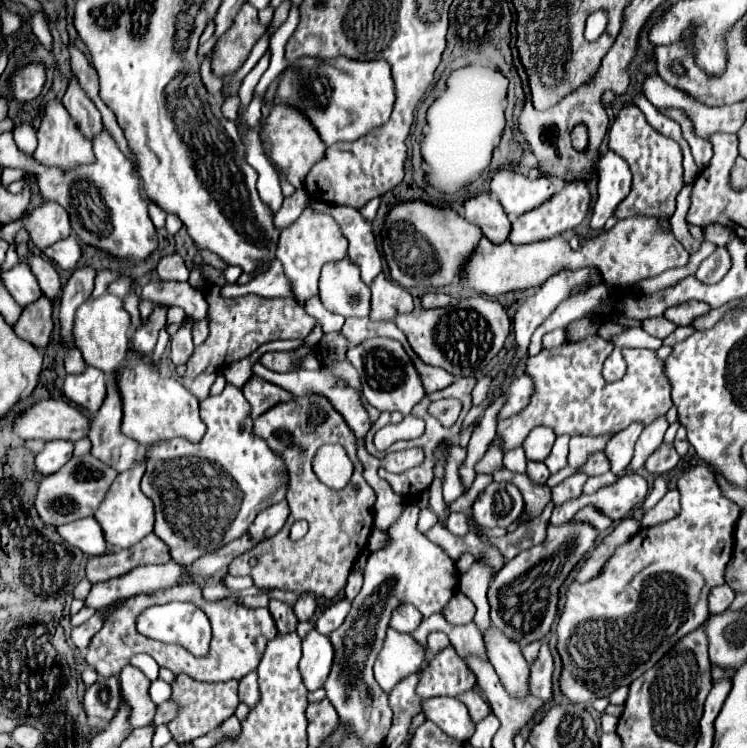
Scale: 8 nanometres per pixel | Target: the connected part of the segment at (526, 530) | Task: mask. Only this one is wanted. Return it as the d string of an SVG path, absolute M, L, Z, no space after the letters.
M549 502L545 506L545 510L541 512L541 516L537 516L537 518L533 518L529 522L519 524L517 530L507 532L501 538L493 538L491 546L495 546L505 560L511 560L513 556L523 552L525 548L531 548L533 544L541 544L545 540L547 522L549 522L549 516L551 516L553 508L555 508L555 504Z

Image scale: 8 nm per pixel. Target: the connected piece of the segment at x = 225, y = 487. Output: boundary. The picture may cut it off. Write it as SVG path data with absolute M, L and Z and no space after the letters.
M225 384L219 396L201 402L201 420L207 424L207 434L199 444L175 438L145 450L149 458L141 490L155 502L155 534L169 546L171 558L179 564L189 566L203 554L241 536L269 498L287 486L285 462L263 438L253 434L249 414L243 392Z

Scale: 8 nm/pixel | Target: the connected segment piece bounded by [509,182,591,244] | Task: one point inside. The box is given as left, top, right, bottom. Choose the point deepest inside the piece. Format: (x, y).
(566, 209)

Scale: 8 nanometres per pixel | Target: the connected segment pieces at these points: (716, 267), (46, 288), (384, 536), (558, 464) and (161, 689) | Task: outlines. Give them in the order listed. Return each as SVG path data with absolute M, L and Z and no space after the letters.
M719 248L709 258L705 258L701 262L699 270L695 272L695 278L701 280L701 282L705 282L705 284L715 284L715 282L719 282L727 274L729 264L731 264L731 260L729 260L727 250Z
M31 256L29 268L37 276L43 294L49 296L49 300L57 300L57 296L61 292L61 282L59 282L59 274L51 266L51 262L45 258L39 258L39 256Z
M373 528L371 536L369 536L369 540L367 540L367 548L369 548L371 552L375 552L375 550L387 546L387 542L389 542L389 534L387 534L387 530Z
M559 436L555 440L555 446L551 450L551 456L547 456L547 460L545 460L545 466L551 472L561 470L567 464L567 454L569 454L569 436Z
M155 680L155 682L151 684L149 695L151 700L156 705L159 705L161 702L165 702L165 700L171 696L171 686L169 686L167 682L163 682L163 680Z

